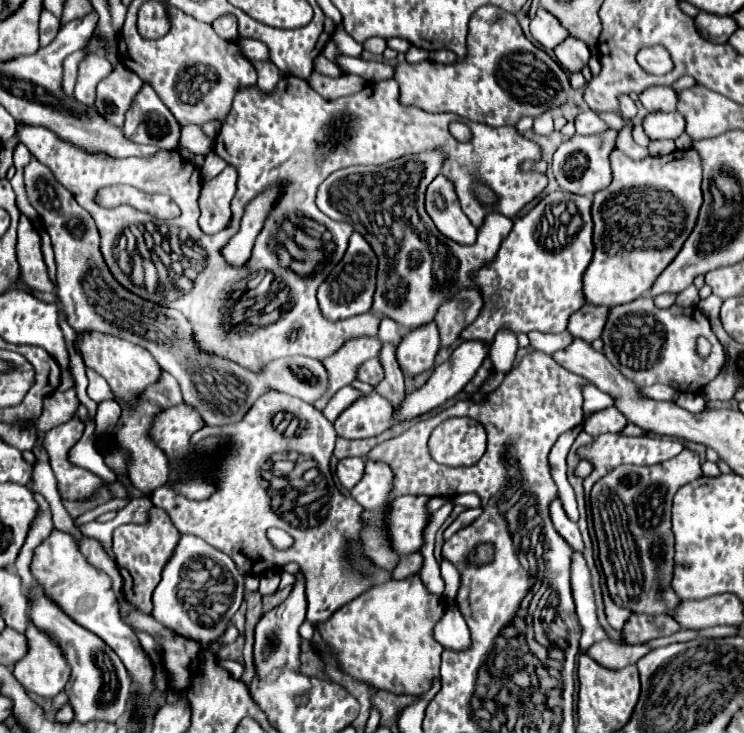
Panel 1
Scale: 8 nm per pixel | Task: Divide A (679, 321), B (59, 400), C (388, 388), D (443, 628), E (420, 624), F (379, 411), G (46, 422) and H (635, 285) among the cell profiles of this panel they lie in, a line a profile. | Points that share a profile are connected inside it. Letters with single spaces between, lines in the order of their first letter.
A
B G
C
D
E
F
H

